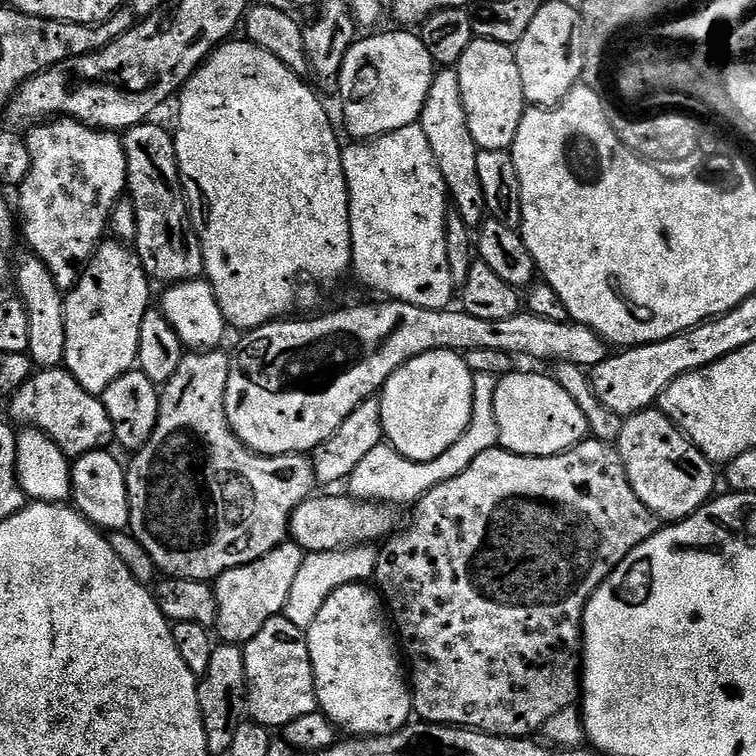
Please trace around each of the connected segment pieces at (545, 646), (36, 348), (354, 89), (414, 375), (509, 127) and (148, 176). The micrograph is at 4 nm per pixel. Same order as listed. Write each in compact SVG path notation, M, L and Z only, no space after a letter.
M585 438L573 448L568 448L564 452L559 452L553 456L519 456L499 446L486 450L486 454L478 454L478 458L474 458L474 462L470 462L470 466L466 466L466 470L462 470L462 474L434 486L434 490L430 490L422 499L417 500L414 511L416 513L410 516L410 523L407 527L383 541L376 557L376 570L374 573L375 587L381 595L387 611L390 613L390 620L398 633L399 643L402 645L403 651L404 648L408 651L408 660L412 663L412 672L410 668L410 691L412 693L413 713L421 721L430 724L457 724L459 728L473 728L479 732L494 734L495 736L528 738L539 733L547 720L554 718L554 714L558 714L558 710L569 707L575 701L572 700L575 696L577 699L578 689L582 684L582 625L584 623L584 611L594 594L594 590L598 590L598 586L602 586L602 582L616 569L618 562L622 562L622 558L626 558L626 554L630 554L630 550L634 550L642 542L646 542L646 538L650 538L656 533L658 530L656 515L642 502L642 498L638 498L638 494L634 494L634 490L630 486L630 478L626 478L626 470L619 451L613 445L603 444L602 441L595 438Z
M24 254L20 261L14 264L14 284L19 299L24 301L30 318L30 342L28 355L37 369L59 368L63 365L66 354L66 326L64 325L64 296L54 286L54 278L50 270L37 256Z
M385 30L377 31L375 34L368 34L363 38L357 39L350 51L346 54L346 58L342 62L342 70L340 71L340 79L338 87L340 87L340 108L344 111L344 124L348 127L348 132L352 135L351 139L356 142L366 140L375 140L377 136L385 136L394 130L402 130L402 126L410 126L419 121L422 114L422 106L426 102L426 98L430 94L430 82L436 77L438 66L430 58L430 50L426 50L426 46L420 40L419 35L412 30L396 30L400 32L384 32Z
M430 350L426 354L418 354L418 358L394 370L394 374L390 374L380 389L378 399L382 406L384 440L414 462L430 462L446 454L446 450L450 450L450 446L454 446L454 442L458 442L458 438L462 438L462 434L466 434L472 425L474 373L469 370L468 361L461 353Z
M474 38L470 46L466 46L466 54L462 54L459 64L455 65L455 70L458 74L458 86L462 86L462 106L466 106L466 126L470 126L474 142L482 150L509 151L518 134L518 126L522 126L522 118L526 111L522 77L518 74L515 51L502 42Z
M156 122L136 124L123 133L124 153L128 159L128 186L130 199L138 214L138 234L134 251L149 281L171 286L199 280L204 276L204 259L200 239L192 229L188 215L188 201L180 184L176 161L174 136Z

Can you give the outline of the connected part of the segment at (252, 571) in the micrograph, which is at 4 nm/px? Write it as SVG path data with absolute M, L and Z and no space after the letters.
M279 544L270 554L249 564L226 570L214 581L214 591L218 602L215 631L225 644L245 645L266 626L272 616L281 615L290 598L290 586L298 578L306 553L297 544Z

